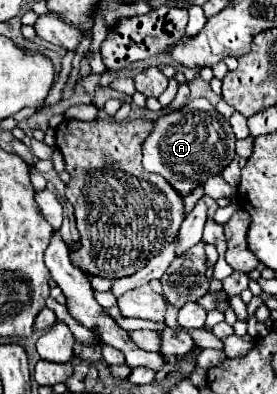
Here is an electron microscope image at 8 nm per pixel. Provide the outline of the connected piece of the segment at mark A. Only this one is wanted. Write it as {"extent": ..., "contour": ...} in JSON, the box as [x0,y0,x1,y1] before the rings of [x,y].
{"extent":[143,99,237,197],"contour":[[[193,99],[183,109],[153,121],[153,131],[143,143],[143,167],[163,175],[181,197],[187,197],[209,177],[223,173],[237,155],[235,141],[231,123],[207,99]]]}

